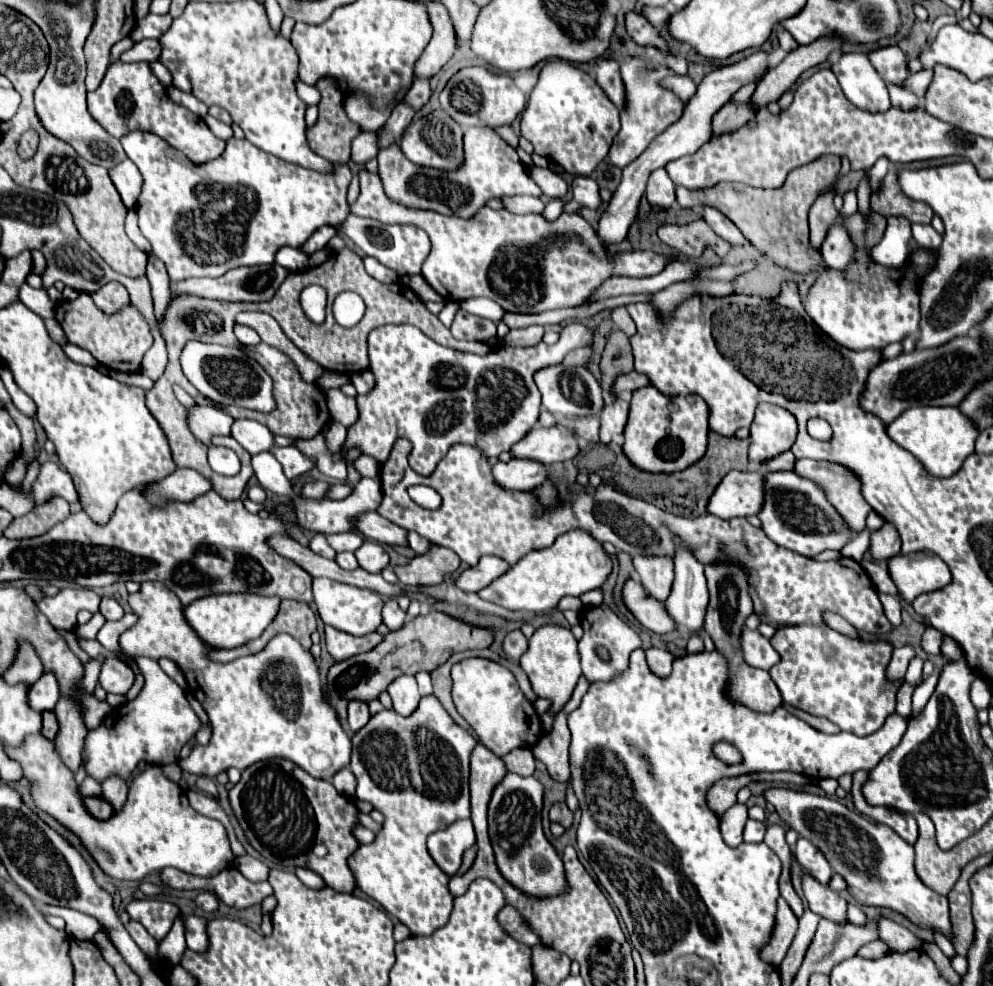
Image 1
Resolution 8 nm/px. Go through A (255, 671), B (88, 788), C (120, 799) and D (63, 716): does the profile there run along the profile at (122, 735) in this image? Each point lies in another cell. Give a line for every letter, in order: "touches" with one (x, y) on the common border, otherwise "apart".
A: touches (147, 657)
B: touches (94, 780)
C: touches (114, 776)
D: touches (82, 747)

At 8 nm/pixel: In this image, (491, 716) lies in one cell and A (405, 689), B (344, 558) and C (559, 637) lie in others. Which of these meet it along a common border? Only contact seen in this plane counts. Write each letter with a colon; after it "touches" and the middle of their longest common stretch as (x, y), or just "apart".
A: apart
B: apart
C: touches (540, 725)

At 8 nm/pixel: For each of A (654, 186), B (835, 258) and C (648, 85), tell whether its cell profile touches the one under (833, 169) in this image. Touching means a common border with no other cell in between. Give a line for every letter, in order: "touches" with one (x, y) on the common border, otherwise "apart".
A: touches (675, 196)
B: touches (823, 257)
C: apart

